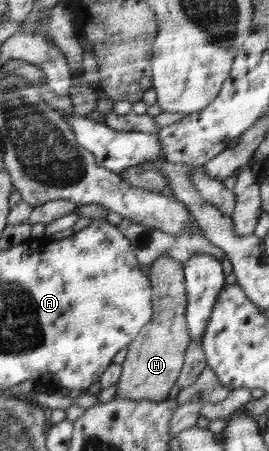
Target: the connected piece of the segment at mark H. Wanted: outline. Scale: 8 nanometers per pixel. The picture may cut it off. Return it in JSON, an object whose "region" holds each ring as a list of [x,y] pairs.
{"region":[[[166,254],[158,256],[150,268],[152,287],[152,316],[140,334],[127,346],[127,355],[122,362],[122,370],[113,399],[150,400],[162,402],[168,399],[184,364],[186,349],[190,344],[188,324],[186,324],[187,296],[183,264]]]}

